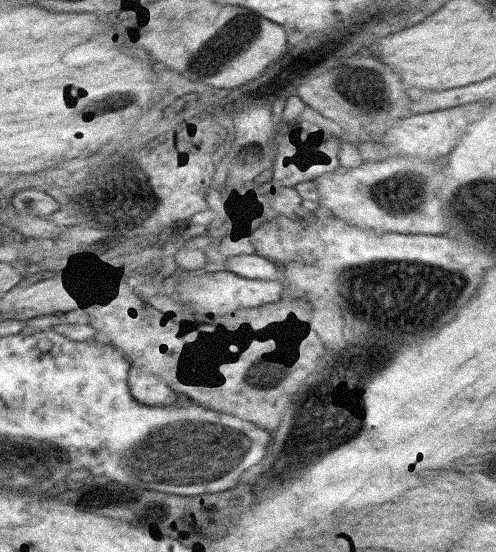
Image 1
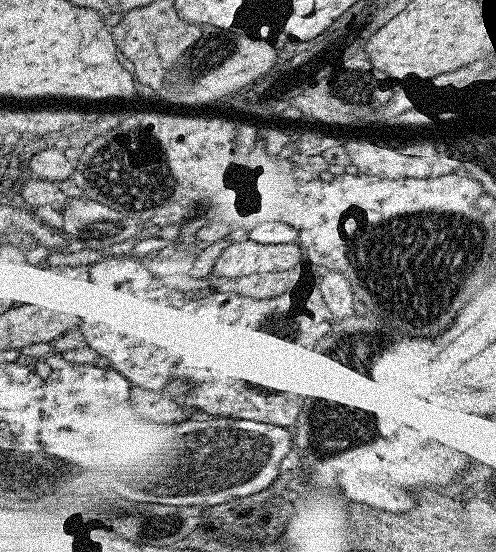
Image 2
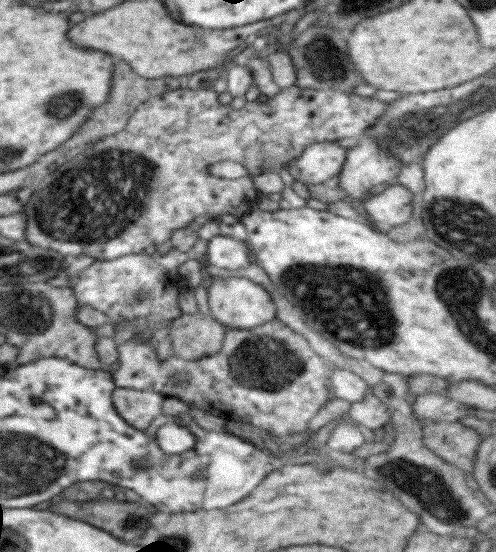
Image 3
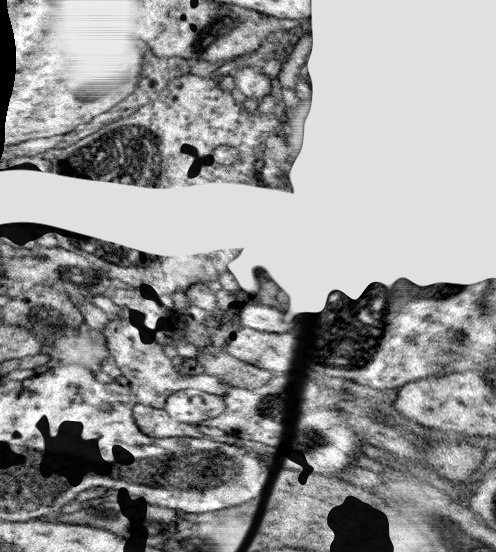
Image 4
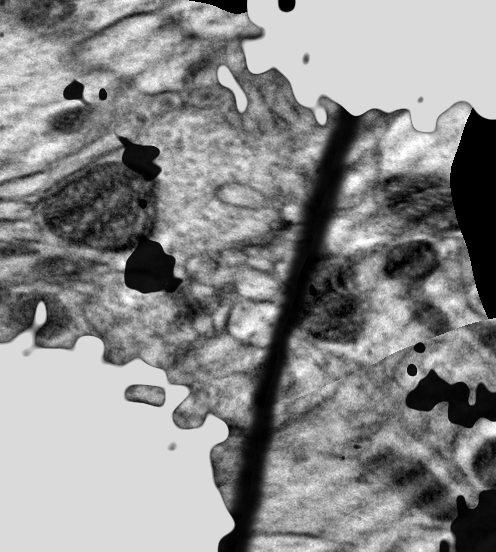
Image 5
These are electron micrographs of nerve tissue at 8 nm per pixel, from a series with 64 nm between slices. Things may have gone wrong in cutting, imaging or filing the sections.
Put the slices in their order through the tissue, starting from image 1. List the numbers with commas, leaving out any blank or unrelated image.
1, 2, 4, 5, 3

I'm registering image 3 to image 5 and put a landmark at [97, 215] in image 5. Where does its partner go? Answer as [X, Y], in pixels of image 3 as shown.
[90, 206]

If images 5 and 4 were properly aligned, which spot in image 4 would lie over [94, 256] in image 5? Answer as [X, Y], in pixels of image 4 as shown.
[102, 270]

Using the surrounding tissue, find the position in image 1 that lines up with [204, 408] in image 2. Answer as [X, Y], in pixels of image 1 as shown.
[197, 398]

